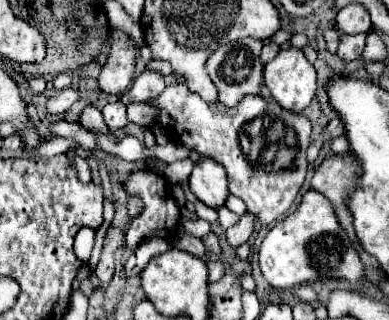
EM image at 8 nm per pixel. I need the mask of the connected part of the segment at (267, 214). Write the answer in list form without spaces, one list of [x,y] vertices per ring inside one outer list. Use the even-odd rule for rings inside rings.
[[[185,84],[167,86],[165,92],[151,104],[161,108],[165,118],[169,116],[169,124],[165,124],[165,128],[173,140],[195,148],[201,158],[213,158],[225,166],[229,176],[229,192],[245,202],[247,212],[257,218],[257,228],[269,228],[291,208],[307,174],[307,148],[311,144],[311,122],[303,114],[287,112],[279,104],[265,102],[261,96],[243,98],[239,108],[225,108],[221,102],[207,104],[199,98],[199,94],[189,92]],[[263,116],[281,120],[285,126],[285,132],[279,140],[281,166],[263,166],[247,156],[251,146],[245,126]]]

